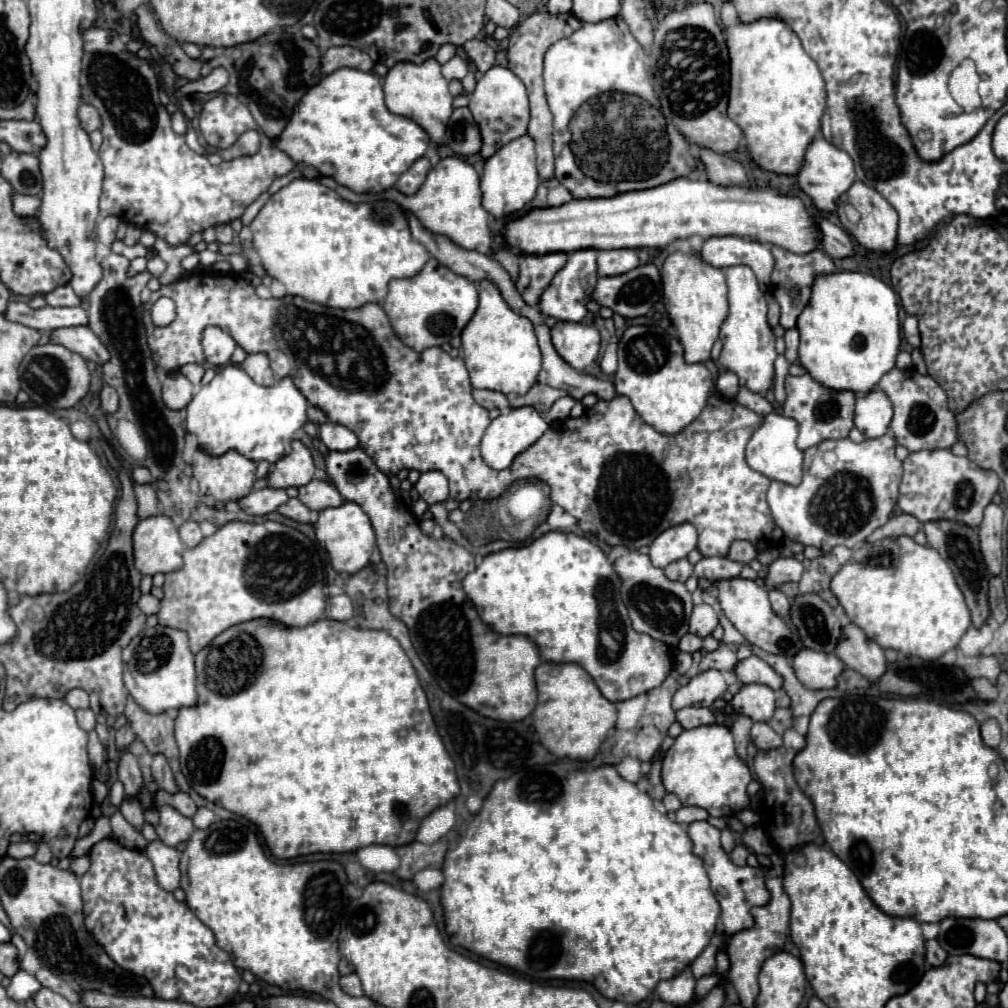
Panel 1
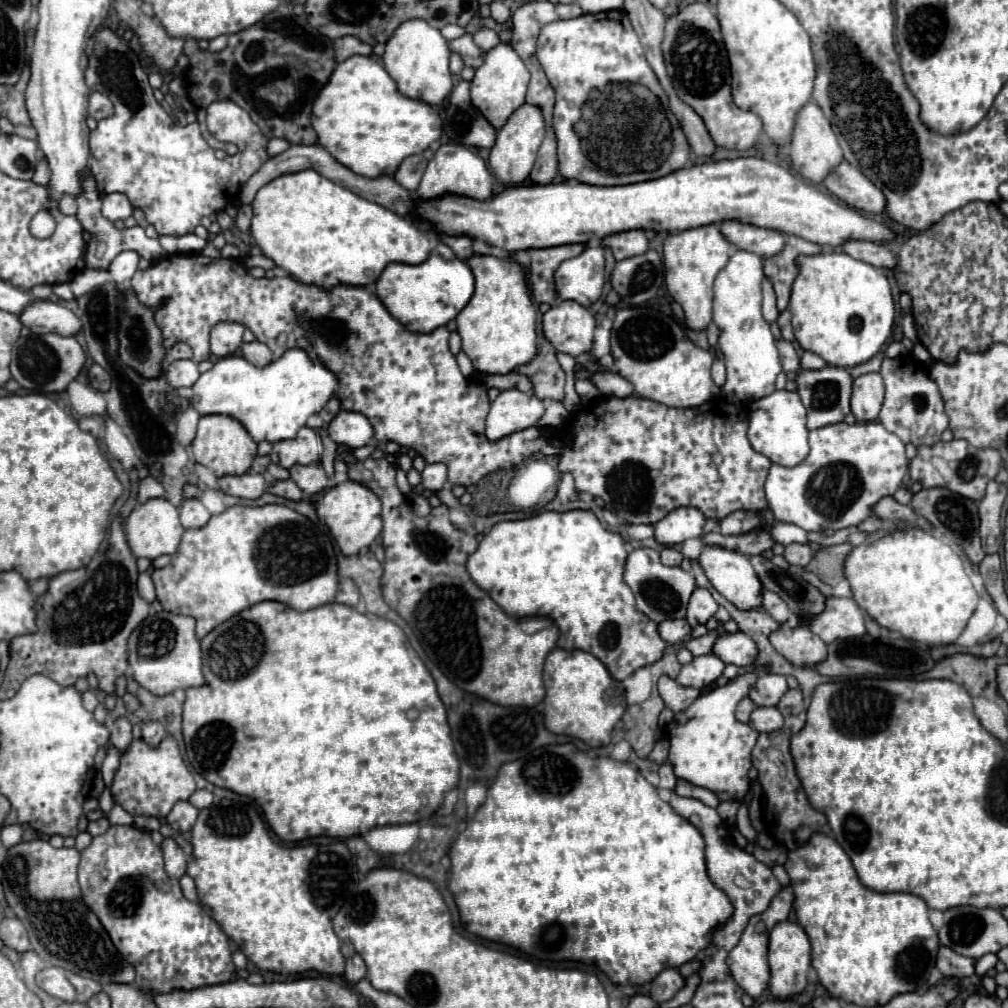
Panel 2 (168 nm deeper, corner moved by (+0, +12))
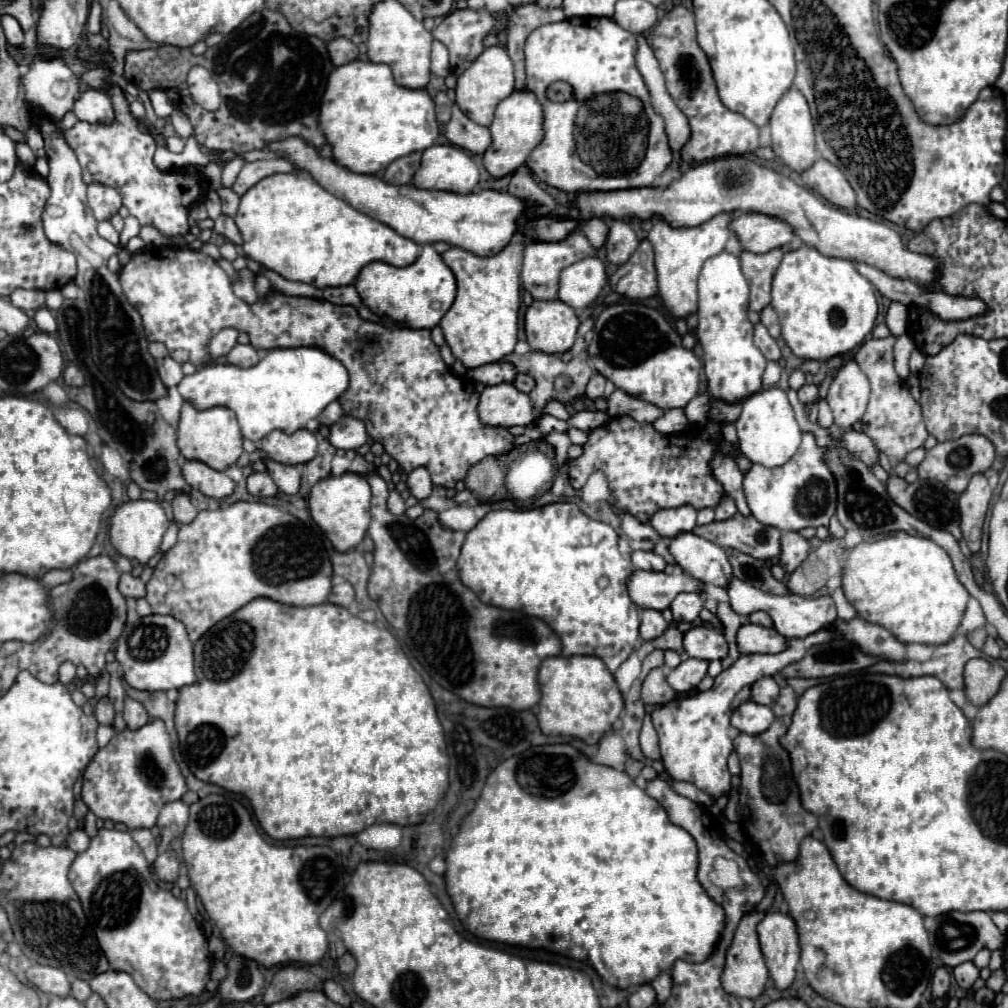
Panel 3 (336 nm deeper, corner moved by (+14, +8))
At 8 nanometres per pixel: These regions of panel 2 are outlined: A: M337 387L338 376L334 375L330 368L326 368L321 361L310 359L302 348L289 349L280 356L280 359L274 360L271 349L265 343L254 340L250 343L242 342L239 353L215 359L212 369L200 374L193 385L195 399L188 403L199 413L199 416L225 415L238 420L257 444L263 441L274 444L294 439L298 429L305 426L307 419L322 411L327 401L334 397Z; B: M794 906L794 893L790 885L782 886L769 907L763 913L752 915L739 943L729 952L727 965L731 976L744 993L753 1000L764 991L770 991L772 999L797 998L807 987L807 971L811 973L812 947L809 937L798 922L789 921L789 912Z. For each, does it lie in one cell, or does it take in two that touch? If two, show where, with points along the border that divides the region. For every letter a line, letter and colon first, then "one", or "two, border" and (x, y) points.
A: two, border (238, 353), (256, 366), (264, 366), (274, 360)
B: two, border (788, 920), (779, 922), (768, 935), (767, 964), (769, 977), (767, 990)

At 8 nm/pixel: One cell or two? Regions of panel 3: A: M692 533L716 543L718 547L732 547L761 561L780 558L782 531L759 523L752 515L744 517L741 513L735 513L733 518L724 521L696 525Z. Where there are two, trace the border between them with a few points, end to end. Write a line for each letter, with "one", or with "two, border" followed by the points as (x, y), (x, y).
A: one

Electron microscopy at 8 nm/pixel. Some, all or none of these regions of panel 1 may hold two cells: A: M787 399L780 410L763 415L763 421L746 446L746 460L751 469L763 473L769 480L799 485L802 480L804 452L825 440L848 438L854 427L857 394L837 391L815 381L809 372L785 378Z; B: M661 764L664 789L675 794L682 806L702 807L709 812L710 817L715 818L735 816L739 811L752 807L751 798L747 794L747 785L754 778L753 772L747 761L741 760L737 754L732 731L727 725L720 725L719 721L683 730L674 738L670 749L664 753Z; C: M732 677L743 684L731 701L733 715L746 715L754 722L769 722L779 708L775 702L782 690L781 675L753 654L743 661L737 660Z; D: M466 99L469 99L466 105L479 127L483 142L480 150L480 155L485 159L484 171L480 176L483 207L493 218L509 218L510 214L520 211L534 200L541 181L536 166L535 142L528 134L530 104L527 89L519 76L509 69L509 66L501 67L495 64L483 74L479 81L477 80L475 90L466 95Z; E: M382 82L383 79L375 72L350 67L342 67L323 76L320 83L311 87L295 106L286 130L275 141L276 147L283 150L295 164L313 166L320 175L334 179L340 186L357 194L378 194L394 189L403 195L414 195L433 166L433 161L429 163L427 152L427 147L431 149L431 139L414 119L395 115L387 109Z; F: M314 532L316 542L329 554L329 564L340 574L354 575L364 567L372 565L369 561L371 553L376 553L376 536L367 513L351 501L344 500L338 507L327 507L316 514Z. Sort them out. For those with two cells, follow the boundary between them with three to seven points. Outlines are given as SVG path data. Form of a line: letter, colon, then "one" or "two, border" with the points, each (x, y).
A: two, border (779, 410), (792, 417), (798, 423), (796, 445), (804, 451)
B: one
C: two, border (743, 684), (766, 684), (778, 691)
D: two, border (527, 134), (512, 138), (485, 160)
E: two, border (427, 155), (417, 158), (396, 179), (393, 188)
F: one

